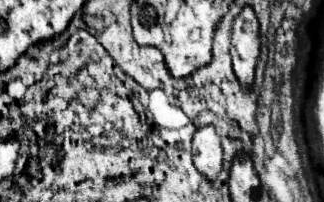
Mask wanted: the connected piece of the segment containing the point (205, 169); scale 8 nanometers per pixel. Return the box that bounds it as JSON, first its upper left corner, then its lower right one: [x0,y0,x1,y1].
[192,127,222,183]

